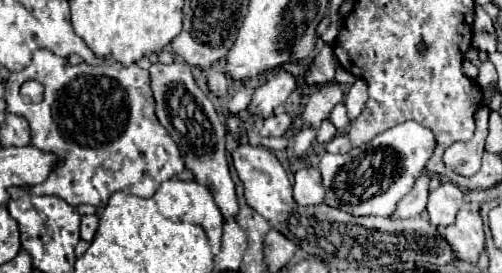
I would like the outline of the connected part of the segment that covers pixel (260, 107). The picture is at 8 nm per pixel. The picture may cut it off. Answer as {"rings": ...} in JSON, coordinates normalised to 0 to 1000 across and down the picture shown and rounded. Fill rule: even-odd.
{"rings":[[[548,256],[532,286],[528,308],[508,322],[504,359],[492,388],[492,418],[496,425],[516,425],[516,432],[540,425],[544,403],[576,359],[576,344],[588,330],[588,315],[592,315],[592,300],[576,264]]]}

